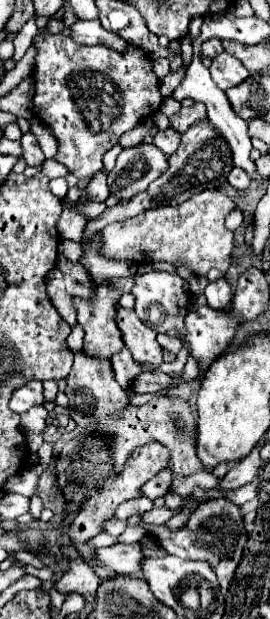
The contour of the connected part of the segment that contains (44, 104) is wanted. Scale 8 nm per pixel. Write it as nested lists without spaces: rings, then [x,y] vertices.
[[[64,29],[60,35],[40,31],[34,39],[34,45],[38,49],[36,67],[34,67],[36,93],[34,93],[34,99],[32,99],[34,117],[44,121],[52,129],[52,133],[58,141],[58,153],[54,155],[54,159],[58,163],[66,165],[66,169],[74,177],[78,177],[78,189],[82,191],[78,201],[88,203],[86,185],[102,169],[102,155],[110,147],[118,145],[120,135],[130,131],[142,119],[148,119],[150,115],[154,115],[162,105],[160,79],[152,71],[154,61],[144,49],[140,49],[136,45],[128,45],[126,51],[118,53],[116,49],[102,47],[102,45],[86,47],[86,45],[72,43],[72,39],[68,35],[68,29]]]

